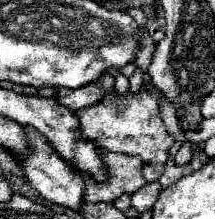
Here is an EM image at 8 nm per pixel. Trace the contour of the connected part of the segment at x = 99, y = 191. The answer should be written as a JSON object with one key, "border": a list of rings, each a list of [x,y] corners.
{"border":[[[100,151],[102,163],[106,167],[106,183],[98,183],[94,177],[90,177],[86,171],[76,171],[84,183],[84,203],[100,203],[100,201],[114,201],[122,193],[134,193],[142,185],[146,185],[142,177],[142,163],[138,157],[114,153],[114,151]]]}

